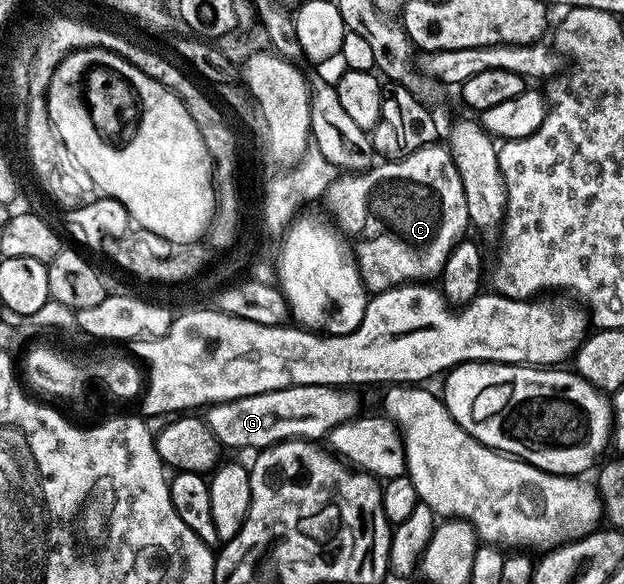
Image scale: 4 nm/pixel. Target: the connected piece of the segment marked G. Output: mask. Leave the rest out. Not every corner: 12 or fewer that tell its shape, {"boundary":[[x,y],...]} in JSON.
{"boundary":[[350,387],[269,390],[210,405],[224,449],[322,441],[360,415]]}

